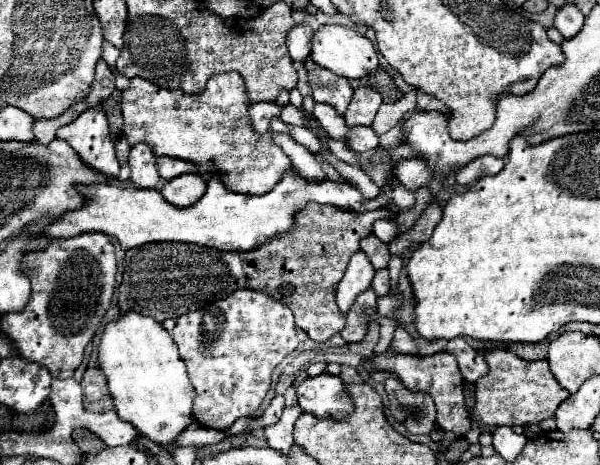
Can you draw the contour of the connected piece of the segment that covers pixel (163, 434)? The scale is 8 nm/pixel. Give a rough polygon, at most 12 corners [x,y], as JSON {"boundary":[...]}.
{"boundary":[[121,313],[97,361],[119,419],[167,447],[193,391],[173,337]]}

